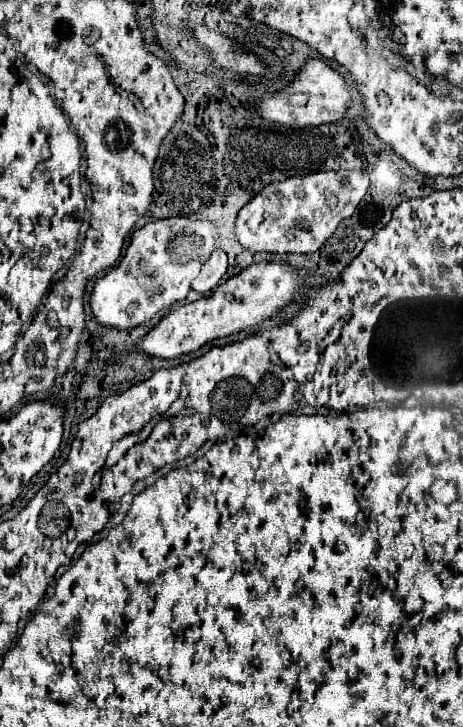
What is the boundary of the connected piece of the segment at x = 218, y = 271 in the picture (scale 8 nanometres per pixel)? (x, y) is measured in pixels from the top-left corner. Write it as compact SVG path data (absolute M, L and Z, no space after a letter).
M214 248L212 256L208 256L208 260L204 262L204 268L200 270L200 274L194 278L192 288L200 294L208 294L210 290L214 290L222 276L226 274L226 252L220 248Z

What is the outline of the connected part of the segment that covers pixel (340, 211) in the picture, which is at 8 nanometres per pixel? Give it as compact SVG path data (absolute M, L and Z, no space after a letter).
M322 170L268 184L240 210L236 240L250 252L312 254L334 234L340 220L354 214L366 192L368 176L362 170Z

